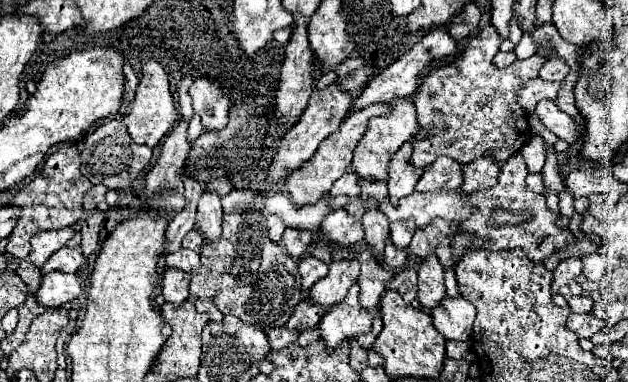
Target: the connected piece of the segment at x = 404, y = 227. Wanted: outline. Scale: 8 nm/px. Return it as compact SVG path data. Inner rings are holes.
M401 220L401 222L391 222L391 242L393 246L397 246L399 250L407 248L413 234L415 234L417 226L413 220Z

